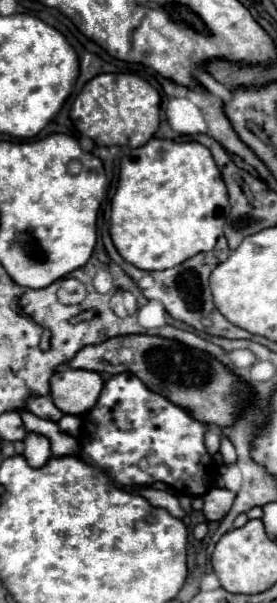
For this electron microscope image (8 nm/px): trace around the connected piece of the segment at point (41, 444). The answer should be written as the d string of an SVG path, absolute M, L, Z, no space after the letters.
M29 433L25 437L23 457L27 459L27 463L31 463L31 467L43 467L43 463L47 463L47 459L51 457L49 439L39 433Z

